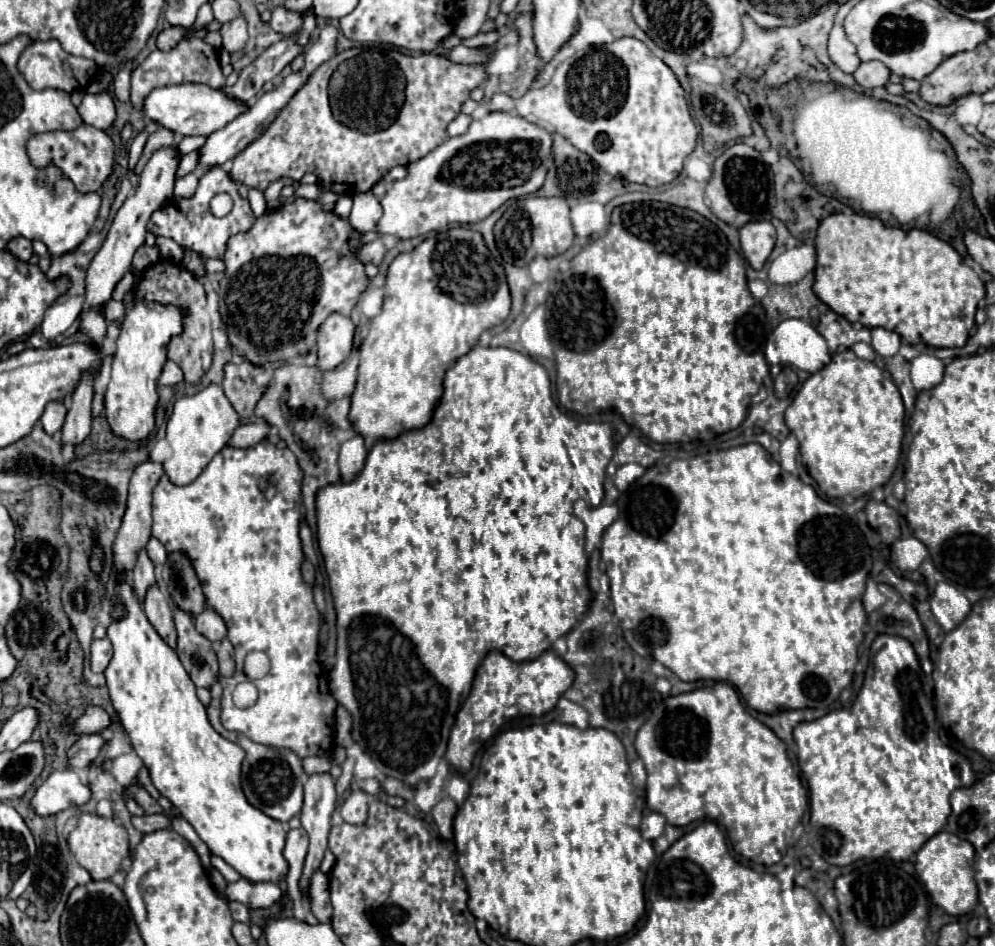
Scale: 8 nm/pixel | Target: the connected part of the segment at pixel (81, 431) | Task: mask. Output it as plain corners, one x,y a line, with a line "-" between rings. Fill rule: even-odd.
87,372
83,374
77,390
71,396
69,412
61,430
61,444
81,444
91,430
91,400
93,400
93,382
95,374

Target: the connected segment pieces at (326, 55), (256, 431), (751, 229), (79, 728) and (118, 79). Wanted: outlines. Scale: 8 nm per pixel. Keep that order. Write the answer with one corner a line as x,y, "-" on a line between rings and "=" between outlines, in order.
327,24
323,28
323,32
319,34
317,40
313,40
309,44
309,52
305,52
305,72
315,72
315,68
319,68
323,62
327,62
331,56
335,56
335,42
337,42
337,34
339,30
331,24
=
245,422
241,424
231,440
227,442
227,446
231,448
249,448
249,446
255,446
257,442
261,442
263,438
267,438
271,430
271,424
259,424
259,422
=
767,220
745,224
739,230
741,248
753,270
761,270
775,246
775,226
=
89,706
85,710
85,714
75,722
73,732
79,734
91,734
91,732
103,732
103,728
107,728
111,724
107,712
101,706
=
127,62
125,68
113,80
113,92
121,102
129,102
129,72
131,72
131,62

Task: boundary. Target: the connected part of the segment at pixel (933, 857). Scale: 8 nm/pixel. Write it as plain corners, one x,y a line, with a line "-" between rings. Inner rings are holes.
939,832
917,852
915,870
929,890
931,900
951,916
965,916
977,906
977,884
973,878
975,848
951,832

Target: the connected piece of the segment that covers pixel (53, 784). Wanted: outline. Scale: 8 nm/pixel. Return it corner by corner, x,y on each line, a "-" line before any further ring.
69,768
69,770
55,770
35,792
31,804
35,808
35,812
39,816
51,816
51,814
57,814
57,812
63,812
67,808
73,808
73,806
83,806
91,800
91,788
89,784
83,784
79,780
79,776

